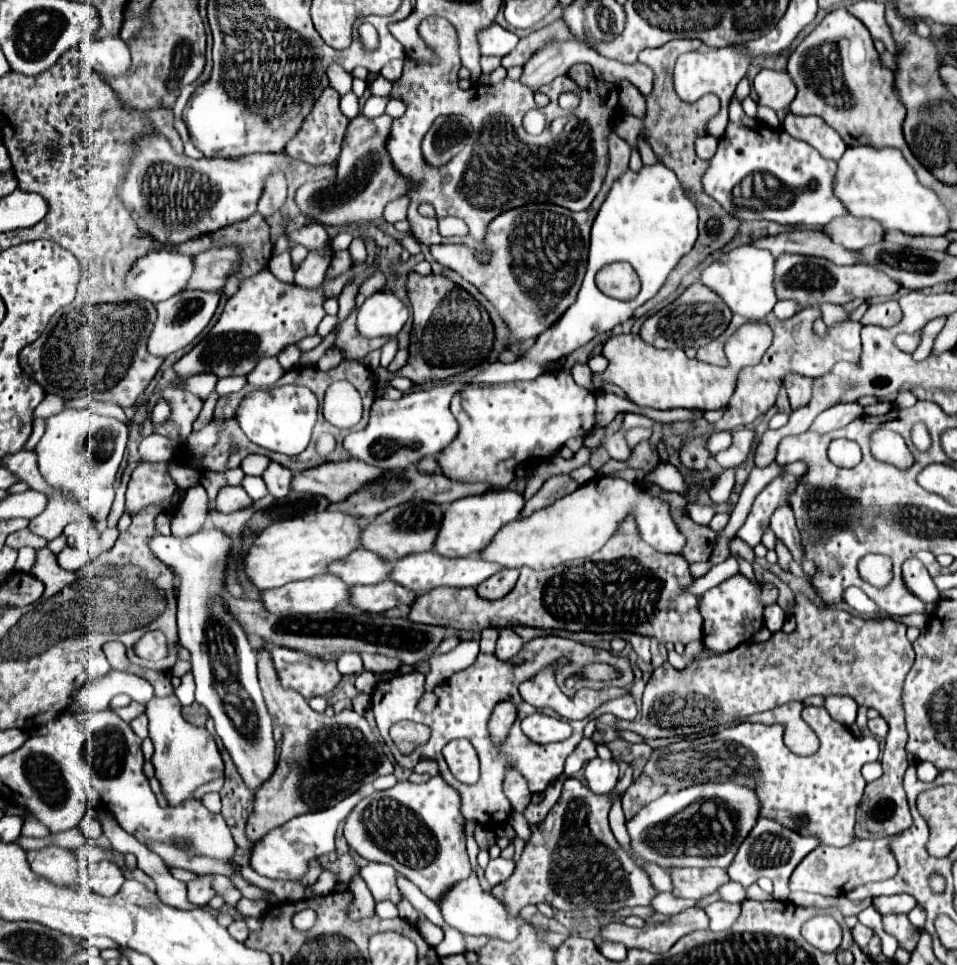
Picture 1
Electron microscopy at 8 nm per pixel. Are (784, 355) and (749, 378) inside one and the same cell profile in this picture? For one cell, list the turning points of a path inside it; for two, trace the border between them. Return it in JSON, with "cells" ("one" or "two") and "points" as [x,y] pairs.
{"cells":"one","points":[[780,360]]}

